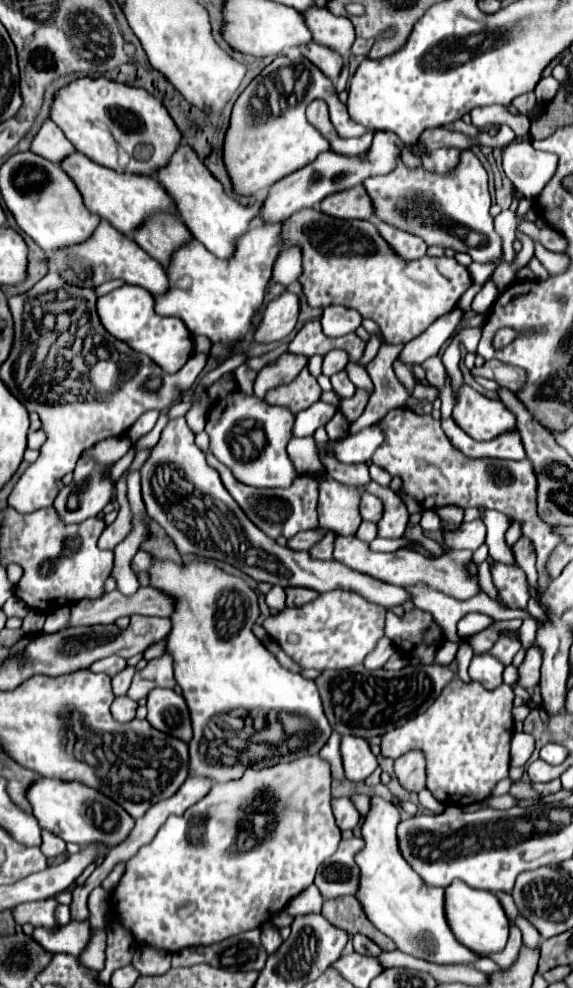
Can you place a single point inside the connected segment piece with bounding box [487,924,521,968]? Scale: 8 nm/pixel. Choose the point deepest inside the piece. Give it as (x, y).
(504, 958)

